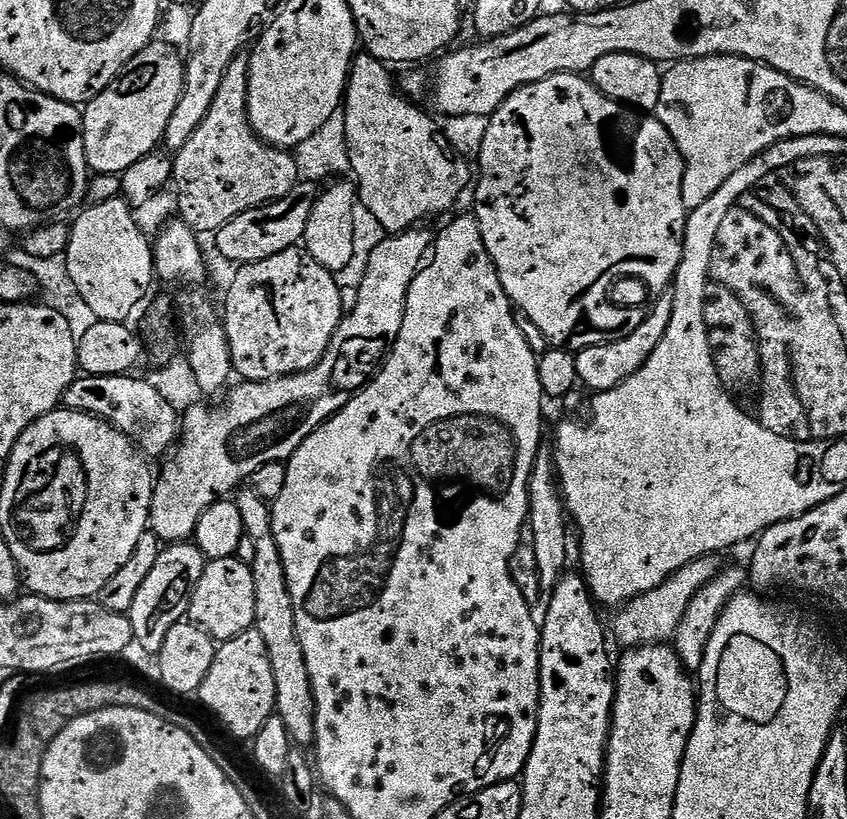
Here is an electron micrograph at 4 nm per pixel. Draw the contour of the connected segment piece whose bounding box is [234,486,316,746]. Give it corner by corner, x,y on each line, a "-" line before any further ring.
250,486
235,493
238,514
242,514
244,535
254,542
254,618
255,628
266,641
266,654
270,654
270,670
274,670
276,691
275,715
286,722
293,745
312,746
316,742
316,707
314,690
310,686
310,670
306,670
306,654
302,654
302,642
298,638
298,626
294,622
294,602
286,582
286,570
282,566
282,554
272,529
272,510
269,501
258,498

